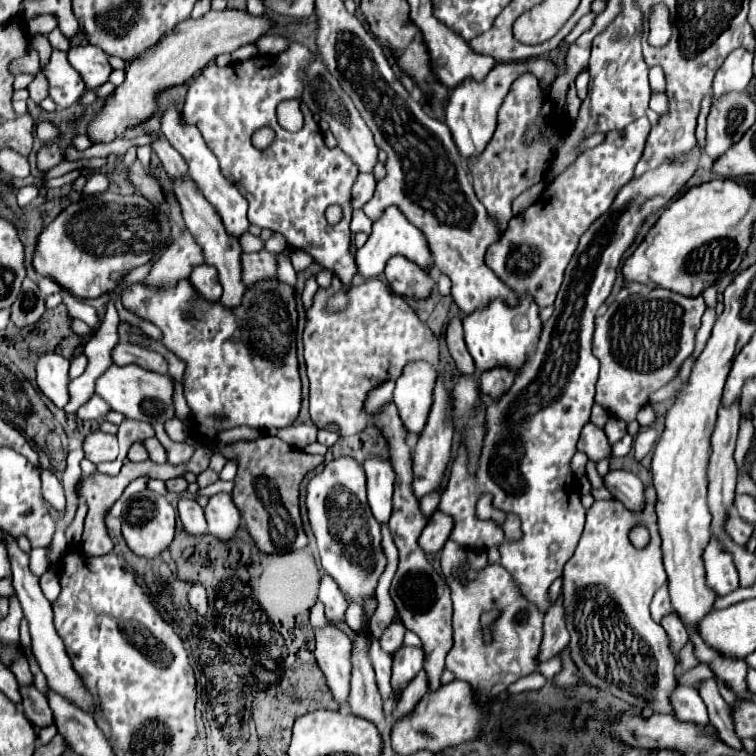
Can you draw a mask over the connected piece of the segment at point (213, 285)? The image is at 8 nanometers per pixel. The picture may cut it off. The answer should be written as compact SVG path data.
M209 264L197 266L191 272L189 280L195 286L195 290L201 294L201 298L205 298L205 300L219 300L221 294L223 294L223 288L219 286L217 270L213 266L209 266Z

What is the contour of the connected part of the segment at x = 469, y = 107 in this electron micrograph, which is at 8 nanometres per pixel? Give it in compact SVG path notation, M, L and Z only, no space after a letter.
M535 58L529 62L507 62L507 64L499 62L487 74L487 78L483 78L483 82L475 82L473 78L467 78L459 86L455 86L445 108L445 124L449 126L453 140L465 158L473 158L483 152L485 144L491 140L495 132L497 110L503 104L503 98L507 96L513 80L523 72L533 72L537 78L543 78L547 82L557 78L557 68L553 66L553 62L549 62L549 58Z

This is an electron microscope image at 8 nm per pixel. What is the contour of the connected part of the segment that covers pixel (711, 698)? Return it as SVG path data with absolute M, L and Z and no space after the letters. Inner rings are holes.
M715 678L703 680L701 686L699 686L699 694L701 694L701 698L703 698L703 702L705 702L707 710L709 710L709 720L711 720L711 724L715 726L719 738L721 738L727 746L731 746L731 748L735 748L735 750L743 750L743 742L741 742L741 738L735 734L735 726L733 726L733 722L731 722L731 708L729 708L729 704L721 698L721 694L719 694L719 690L717 690Z

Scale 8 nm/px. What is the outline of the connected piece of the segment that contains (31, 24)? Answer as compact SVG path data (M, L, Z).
M43 14L39 18L31 18L25 22L25 28L29 32L29 36L41 32L41 34L49 34L53 28L57 28L57 22L55 18L51 18L51 14Z

